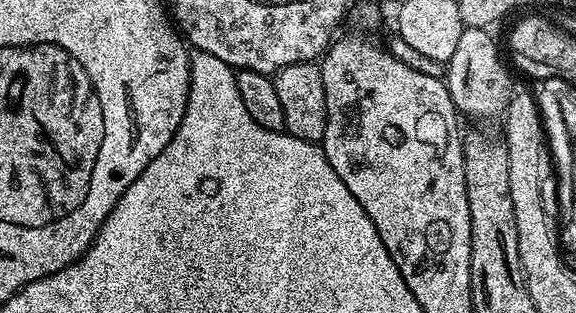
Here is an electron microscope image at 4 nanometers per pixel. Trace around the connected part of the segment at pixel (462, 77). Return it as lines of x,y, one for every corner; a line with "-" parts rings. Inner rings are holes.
463,28
460,43
456,43
456,51
452,51
452,59
446,65
446,89
450,93
454,108
463,118
501,118
510,103
510,73
498,54
498,45
490,32
489,28

